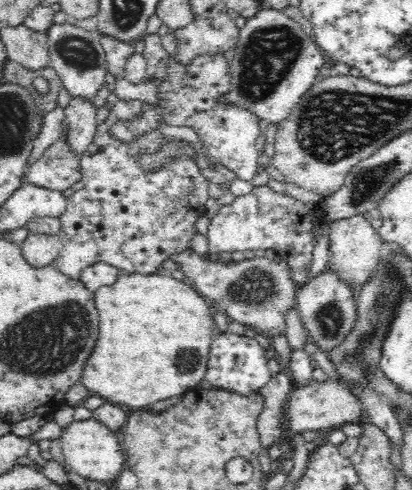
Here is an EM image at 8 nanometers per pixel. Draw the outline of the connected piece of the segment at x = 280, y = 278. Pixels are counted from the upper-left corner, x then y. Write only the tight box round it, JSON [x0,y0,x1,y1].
[168,249,298,340]

